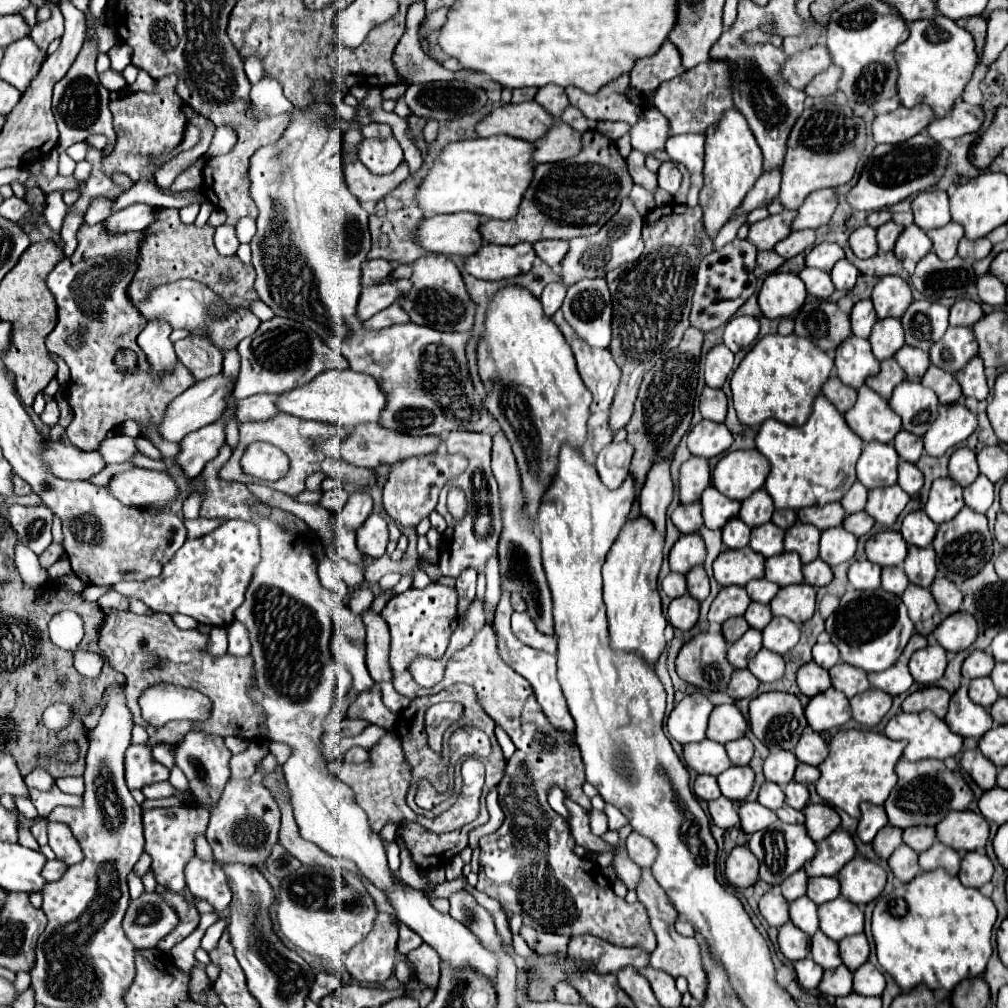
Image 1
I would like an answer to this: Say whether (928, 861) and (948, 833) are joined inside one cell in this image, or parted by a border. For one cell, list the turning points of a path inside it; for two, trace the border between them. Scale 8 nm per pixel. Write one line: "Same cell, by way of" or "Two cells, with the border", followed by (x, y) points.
Two cells, with the border (937, 840), (940, 841), (940, 843), (948, 845), (948, 847), (951, 847), (952, 849), (955, 849), (956, 851), (962, 853)

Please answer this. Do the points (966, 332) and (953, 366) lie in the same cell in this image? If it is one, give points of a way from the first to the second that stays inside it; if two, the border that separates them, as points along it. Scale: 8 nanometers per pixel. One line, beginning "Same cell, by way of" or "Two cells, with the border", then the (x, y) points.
Same cell, by way of (957, 352), (957, 364)

